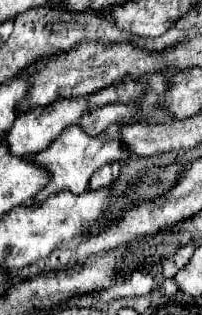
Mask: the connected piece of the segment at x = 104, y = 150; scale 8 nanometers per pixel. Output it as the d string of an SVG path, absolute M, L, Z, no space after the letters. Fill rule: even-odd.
M155 107L151 113L137 111L129 121L109 125L107 131L101 131L101 135L87 135L79 125L67 127L67 129L61 133L61 137L57 137L45 151L39 151L39 153L33 157L35 163L47 167L49 173L51 173L49 185L47 185L43 191L39 191L39 195L35 197L35 201L43 201L43 199L47 199L49 195L55 195L55 193L59 193L59 191L63 191L63 189L69 189L71 193L79 195L79 193L87 191L87 183L89 183L91 175L93 175L99 167L103 167L103 165L107 165L107 163L113 163L113 161L117 161L117 163L127 163L129 157L131 157L131 153L129 153L129 149L125 147L125 143L123 143L121 137L119 137L119 127L133 125L133 123L149 123L149 125L153 125L153 123L173 123L173 121L175 121L175 117L171 117L171 111L167 111L165 107Z

